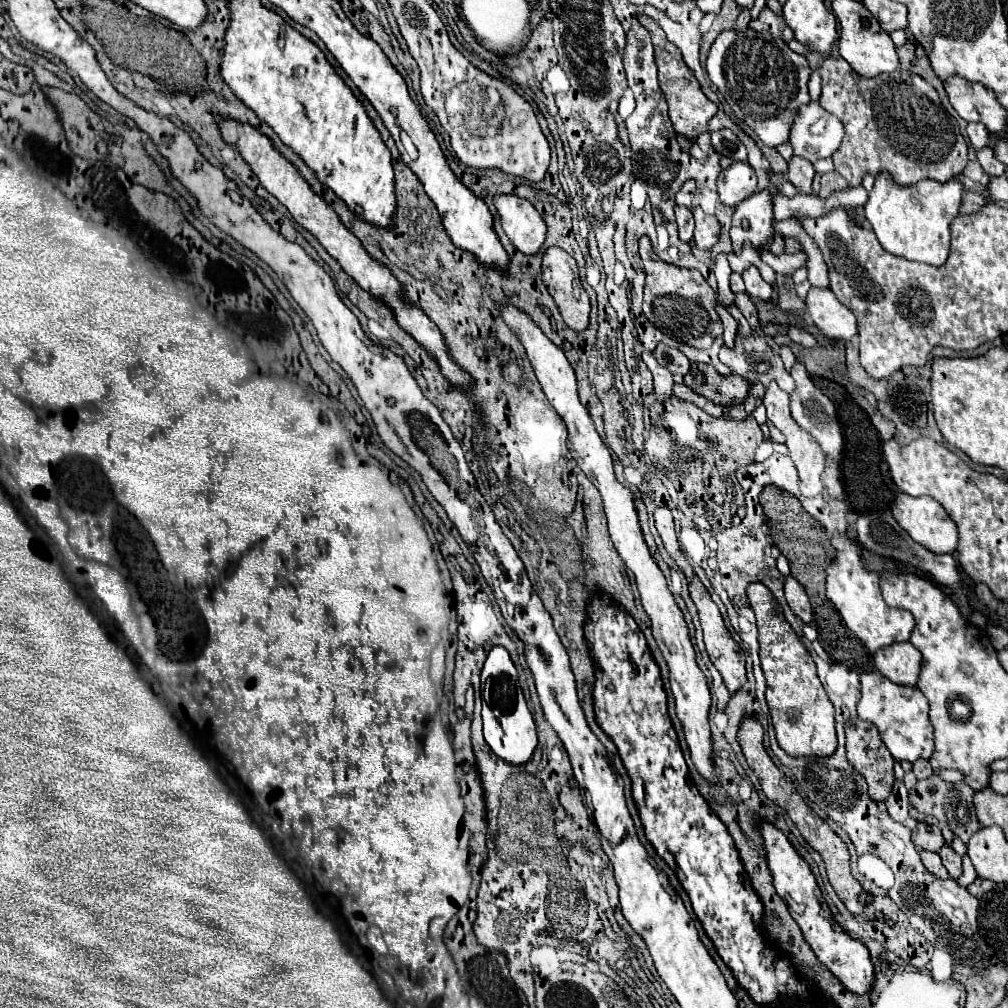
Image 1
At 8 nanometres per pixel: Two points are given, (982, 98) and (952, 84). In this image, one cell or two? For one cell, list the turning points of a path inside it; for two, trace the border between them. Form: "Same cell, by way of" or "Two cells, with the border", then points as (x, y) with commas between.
Same cell, by way of (980, 98)

